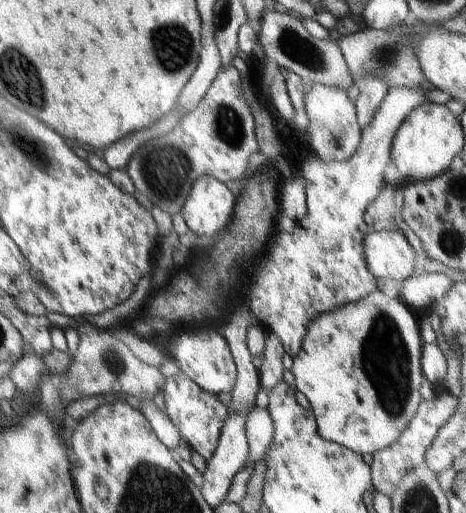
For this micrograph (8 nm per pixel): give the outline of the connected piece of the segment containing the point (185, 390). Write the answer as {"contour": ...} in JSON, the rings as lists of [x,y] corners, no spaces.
{"contour":[[[184,374],[165,378],[163,388],[166,412],[174,426],[181,433],[188,445],[202,458],[209,461],[216,450],[221,428],[227,419],[227,408],[218,401],[218,397],[204,390],[199,384]]]}

